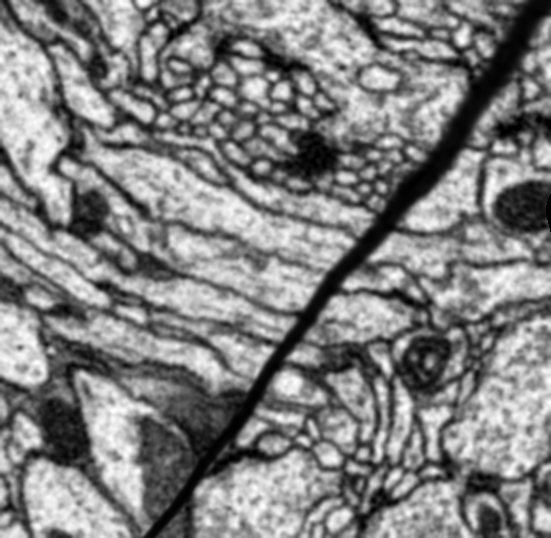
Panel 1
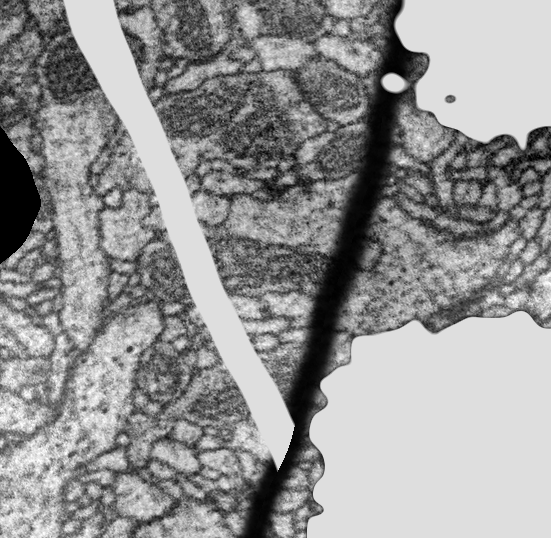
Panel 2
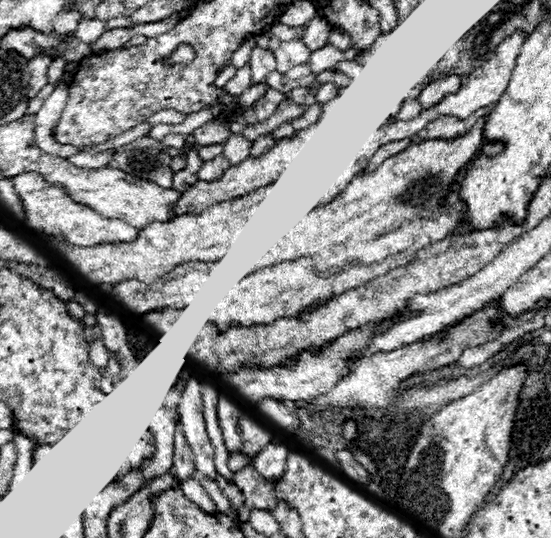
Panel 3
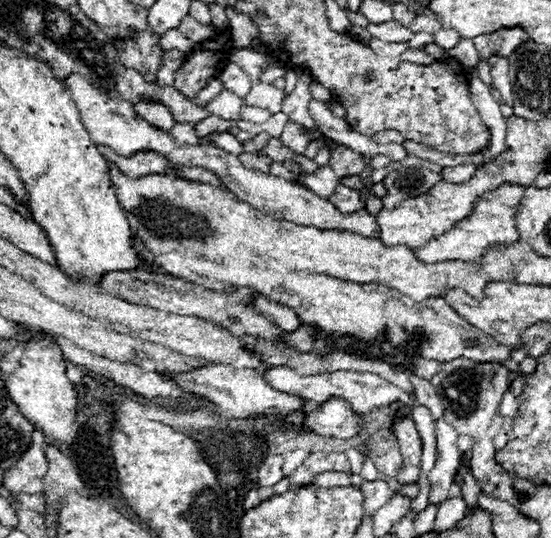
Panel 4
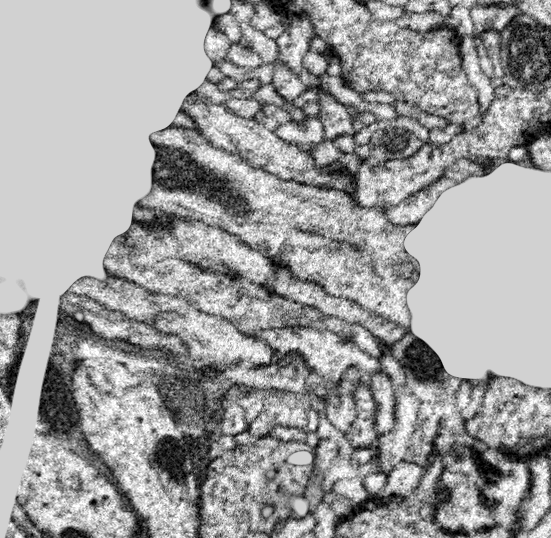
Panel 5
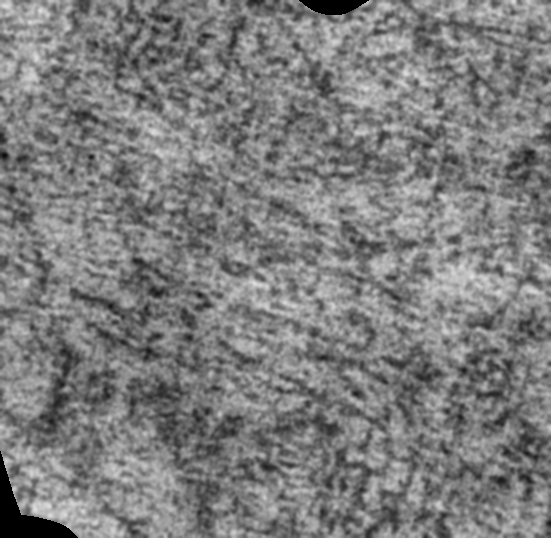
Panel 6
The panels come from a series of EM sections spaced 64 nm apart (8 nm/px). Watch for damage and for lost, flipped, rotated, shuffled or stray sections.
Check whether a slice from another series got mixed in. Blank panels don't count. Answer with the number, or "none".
2

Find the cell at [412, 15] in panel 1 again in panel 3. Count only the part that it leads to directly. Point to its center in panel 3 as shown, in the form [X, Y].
[125, 0]

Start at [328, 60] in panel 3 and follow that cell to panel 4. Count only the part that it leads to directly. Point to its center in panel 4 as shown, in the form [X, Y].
[227, 106]

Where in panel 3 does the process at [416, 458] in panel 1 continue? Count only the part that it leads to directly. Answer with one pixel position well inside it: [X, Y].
[183, 459]

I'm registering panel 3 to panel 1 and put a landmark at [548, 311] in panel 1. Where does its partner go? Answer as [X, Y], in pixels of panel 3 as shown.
[9, 279]

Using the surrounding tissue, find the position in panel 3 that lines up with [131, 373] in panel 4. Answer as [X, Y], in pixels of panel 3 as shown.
[485, 346]

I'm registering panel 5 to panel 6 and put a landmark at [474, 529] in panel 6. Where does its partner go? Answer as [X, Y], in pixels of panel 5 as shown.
[470, 513]

